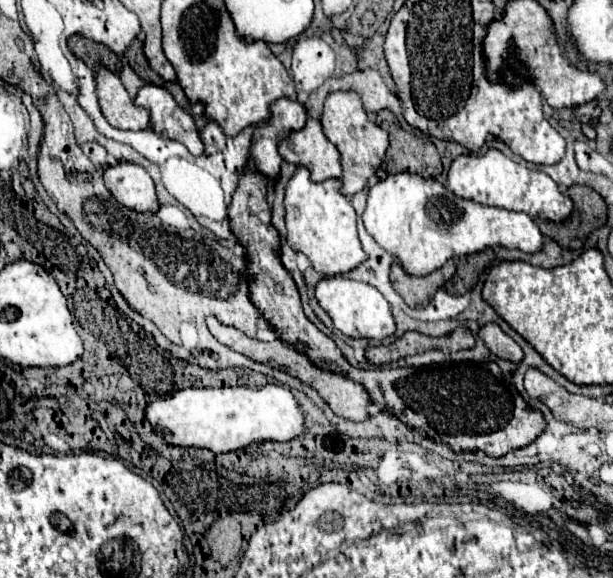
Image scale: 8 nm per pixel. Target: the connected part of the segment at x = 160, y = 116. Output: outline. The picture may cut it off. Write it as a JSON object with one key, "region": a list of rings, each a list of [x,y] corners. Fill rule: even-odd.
{"region":[[[144,85],[134,97],[134,103],[150,113],[150,125],[152,131],[158,133],[158,137],[184,143],[192,155],[200,155],[204,151],[192,117],[178,107],[174,97],[166,89]]]}

